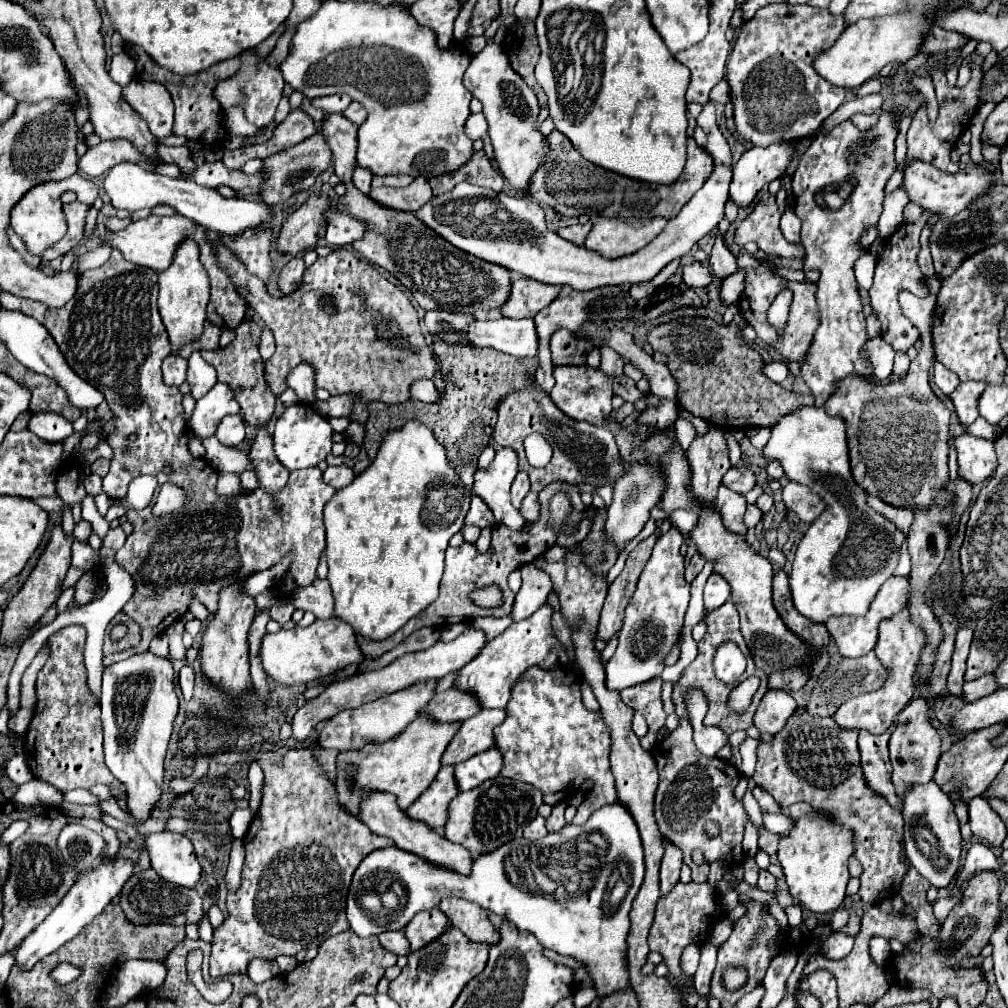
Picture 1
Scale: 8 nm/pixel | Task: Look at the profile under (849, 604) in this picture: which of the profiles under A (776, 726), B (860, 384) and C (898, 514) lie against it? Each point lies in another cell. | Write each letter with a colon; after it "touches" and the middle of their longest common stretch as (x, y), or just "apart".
A: apart
B: touches (847, 448)
C: touches (885, 516)

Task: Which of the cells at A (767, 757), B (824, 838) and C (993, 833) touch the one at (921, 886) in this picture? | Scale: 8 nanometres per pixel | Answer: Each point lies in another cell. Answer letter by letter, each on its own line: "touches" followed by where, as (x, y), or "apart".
A: touches (901, 880)
B: apart
C: apart

